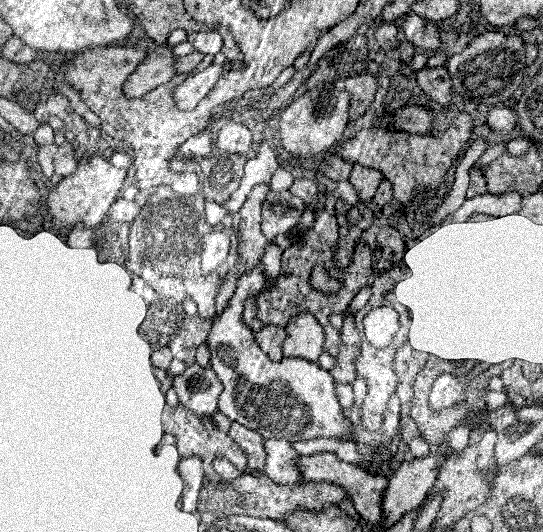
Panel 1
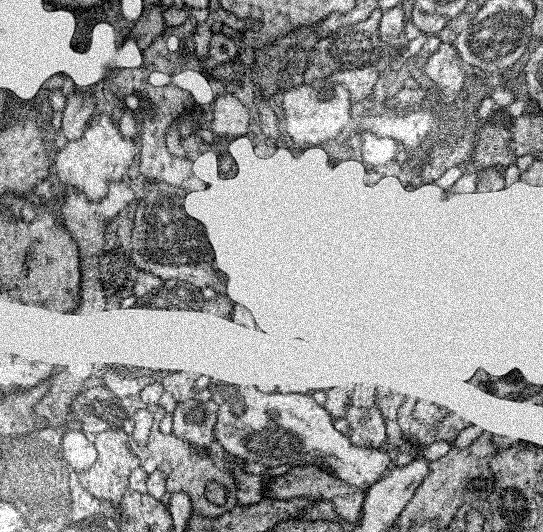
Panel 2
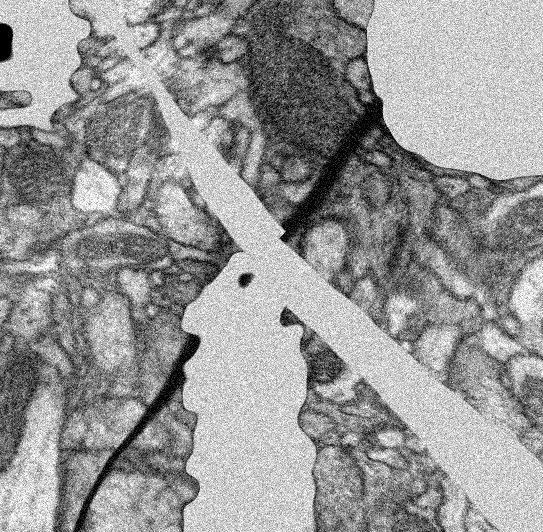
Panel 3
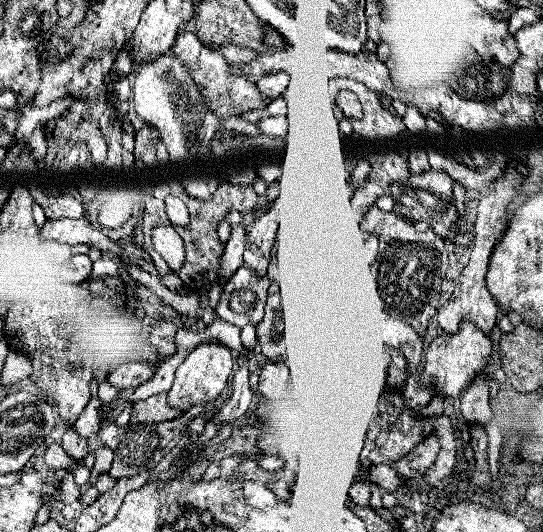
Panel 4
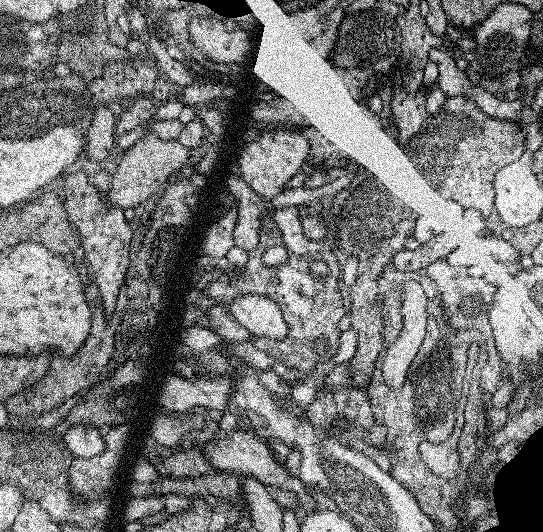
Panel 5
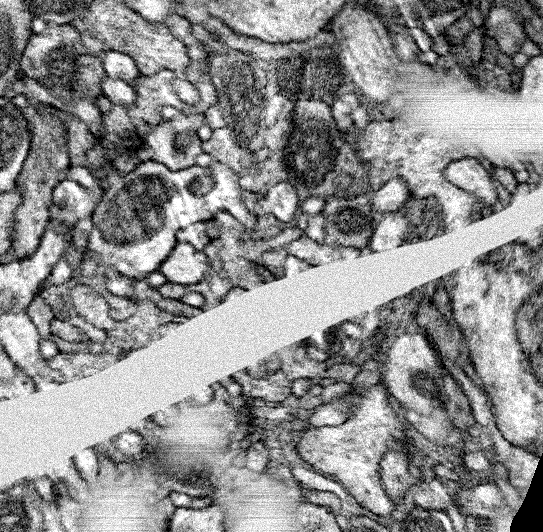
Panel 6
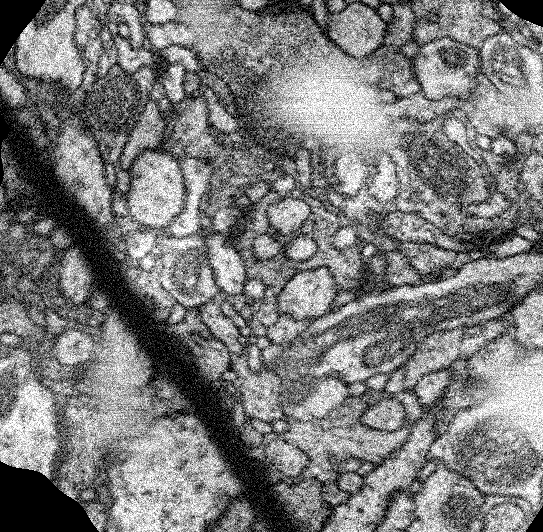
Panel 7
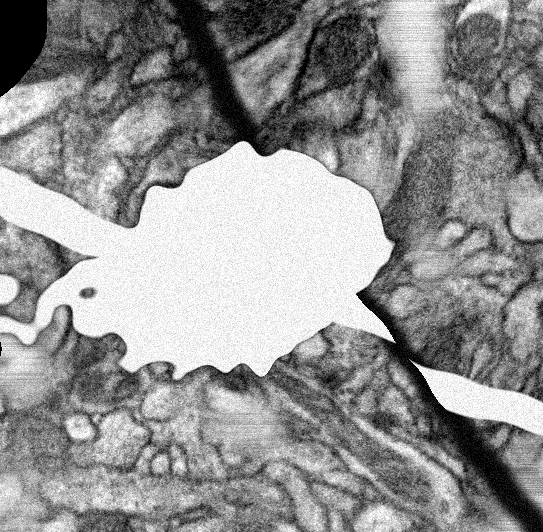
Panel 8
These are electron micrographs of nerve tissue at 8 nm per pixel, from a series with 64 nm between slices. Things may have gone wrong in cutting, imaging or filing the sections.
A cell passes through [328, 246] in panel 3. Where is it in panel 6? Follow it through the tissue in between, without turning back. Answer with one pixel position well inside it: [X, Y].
[184, 265]

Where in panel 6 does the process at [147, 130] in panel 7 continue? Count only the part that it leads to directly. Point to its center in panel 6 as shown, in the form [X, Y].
[434, 430]

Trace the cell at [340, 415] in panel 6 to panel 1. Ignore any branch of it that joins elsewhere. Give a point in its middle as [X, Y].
[384, 197]

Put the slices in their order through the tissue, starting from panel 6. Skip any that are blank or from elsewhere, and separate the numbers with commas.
6, 1, 2, 4, 7, 8, 5, 3

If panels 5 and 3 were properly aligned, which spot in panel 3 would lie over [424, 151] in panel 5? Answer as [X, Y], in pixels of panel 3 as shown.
[276, 72]

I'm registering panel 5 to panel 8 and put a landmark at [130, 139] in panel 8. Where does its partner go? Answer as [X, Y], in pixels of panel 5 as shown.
[132, 191]

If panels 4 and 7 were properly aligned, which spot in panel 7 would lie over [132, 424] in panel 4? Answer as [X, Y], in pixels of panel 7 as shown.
[144, 103]

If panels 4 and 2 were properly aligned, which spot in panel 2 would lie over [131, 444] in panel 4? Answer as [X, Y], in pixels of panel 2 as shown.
[362, 49]

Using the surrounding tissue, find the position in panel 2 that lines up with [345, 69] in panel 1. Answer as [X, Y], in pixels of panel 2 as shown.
[347, 58]

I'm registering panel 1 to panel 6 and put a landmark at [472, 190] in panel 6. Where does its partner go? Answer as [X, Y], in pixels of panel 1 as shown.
[207, 86]

